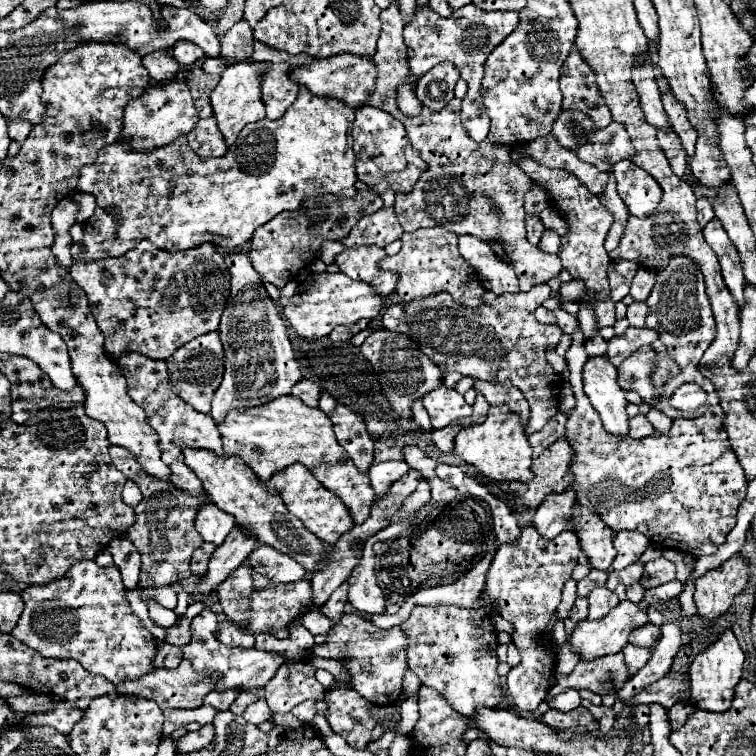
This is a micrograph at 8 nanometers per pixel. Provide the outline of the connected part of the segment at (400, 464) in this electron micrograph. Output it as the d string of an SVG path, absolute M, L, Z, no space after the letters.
M387 460L387 462L373 462L371 470L369 470L369 478L371 478L371 486L375 490L377 496L383 496L383 492L387 492L387 488L399 480L401 476L405 476L409 470L407 462L403 460Z

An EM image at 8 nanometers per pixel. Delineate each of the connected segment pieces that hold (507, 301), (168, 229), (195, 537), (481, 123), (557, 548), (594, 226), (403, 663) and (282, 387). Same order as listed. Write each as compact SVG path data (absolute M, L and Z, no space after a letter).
M537 284L529 292L503 296L485 290L479 308L463 308L447 292L439 292L435 296L391 304L383 312L381 322L383 328L391 332L415 338L419 348L423 348L443 372L461 372L469 378L519 388L531 406L531 420L525 432L533 434L555 416L561 388L561 380L545 360L545 352L559 344L563 332L559 326L539 324L533 314L547 298L551 298L547 284Z
M299 86L297 100L279 120L261 120L247 124L239 140L221 158L201 160L191 152L186 136L179 136L159 152L131 152L129 144L115 142L99 150L95 164L83 166L77 190L95 196L95 214L83 222L83 240L71 246L75 260L99 260L107 256L123 256L141 240L151 240L167 252L197 248L205 242L221 248L237 248L245 244L253 232L285 210L299 208L299 202L317 194L355 196L355 156L349 146L349 130L355 120L355 110L343 102L321 98Z
M111 446L111 458L113 464L127 476L127 480L135 482L143 494L143 500L139 506L135 506L135 522L127 530L127 538L135 544L143 558L141 576L139 576L139 588L149 586L169 586L181 580L187 580L191 576L189 562L191 554L203 544L203 538L195 530L195 516L203 502L207 502L207 494L203 496L191 496L179 488L175 488L171 482L151 480L137 464L135 458L125 448Z
M467 4L467 8L453 10L453 16L449 18L443 18L431 8L421 6L403 30L405 46L409 52L409 76L405 78L405 82L397 86L397 108L405 116L417 116L421 112L421 102L415 96L415 86L419 78L435 64L449 60L459 68L461 78L469 84L469 96L463 98L463 110L461 110L463 126L467 128L473 140L483 142L489 134L489 116L485 112L483 94L481 94L483 66L487 56L517 28L517 24L519 24L517 12L487 12L477 8L475 4Z
M527 526L515 544L499 546L491 562L485 592L491 600L497 602L495 610L515 626L513 644L519 648L523 658L521 664L511 668L507 674L509 696L519 710L535 710L545 700L545 694L549 690L549 680L555 674L555 656L553 646L545 636L545 628L551 614L561 602L561 590L571 578L579 554L581 544L575 532L563 530L557 538L543 540L535 528Z
M523 156L523 160L519 160L519 168L539 186L543 186L549 192L549 208L557 210L561 214L561 218L567 224L567 234L561 238L561 250L559 250L559 258L563 260L563 266L567 268L567 272L581 280L585 284L585 292L579 296L579 304L585 302L593 302L593 314L597 318L599 328L605 326L613 326L615 322L615 302L611 302L611 288L609 288L609 280L607 280L607 264L609 264L609 256L607 250L603 248L605 236L613 224L613 214L601 204L597 194L591 194L571 172L561 170L561 168L545 168L541 164L537 164L531 156Z
M343 614L341 622L331 628L327 634L325 644L319 644L313 648L315 656L321 658L333 658L343 660L347 664L347 670L351 674L351 688L357 690L365 700L369 700L375 706L391 706L401 696L401 678L407 670L407 638L403 636L401 628L395 626L387 632L379 632L369 620L355 616L355 614Z
M229 254L225 256L225 264L231 274L231 298L227 300L219 324L219 338L225 350L225 374L221 386L215 390L211 408L211 416L217 424L223 422L223 416L231 408L261 406L291 394L291 388L303 378L287 338L287 326L275 302L267 296L249 256Z

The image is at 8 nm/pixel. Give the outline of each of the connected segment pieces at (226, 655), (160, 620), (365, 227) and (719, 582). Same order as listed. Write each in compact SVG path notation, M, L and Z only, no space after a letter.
M205 608L199 616L193 618L193 640L191 644L183 646L183 658L191 660L193 668L199 672L203 668L215 668L223 672L223 680L217 684L217 692L229 690L229 688L243 688L243 690L257 690L263 688L279 670L279 666L285 662L285 658L277 652L263 652L255 648L237 648L227 646L217 640L217 616L211 608Z
M143 598L143 600L147 604L147 608L149 608L149 618L153 620L153 624L157 624L161 628L169 628L169 626L173 626L177 622L177 614L173 610L167 610L167 608L159 606L157 602L153 602L149 598Z
M381 208L375 214L363 216L351 232L339 240L347 248L355 246L379 246L385 248L389 242L399 240L403 234L403 228L399 228L399 222L395 220L393 208Z
M737 554L725 560L719 568L709 570L695 582L695 606L701 618L713 622L723 616L749 578L747 560Z

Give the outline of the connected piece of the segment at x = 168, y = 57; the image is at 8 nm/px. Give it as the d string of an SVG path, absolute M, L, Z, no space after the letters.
M163 50L163 52L153 52L153 54L143 56L143 66L147 68L151 80L157 82L157 84L175 78L177 72L179 72L177 60L173 58L171 52L165 52L165 50Z

